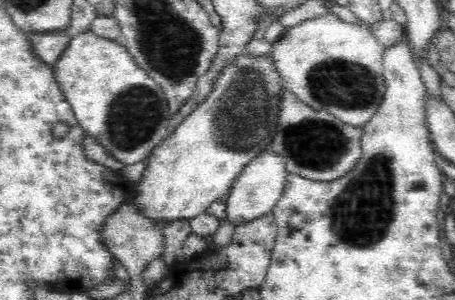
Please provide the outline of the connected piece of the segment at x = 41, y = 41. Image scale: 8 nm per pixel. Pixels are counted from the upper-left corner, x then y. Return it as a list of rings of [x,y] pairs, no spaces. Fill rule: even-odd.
[[[64,32],[27,33],[34,54],[46,64],[55,66],[72,36]]]

